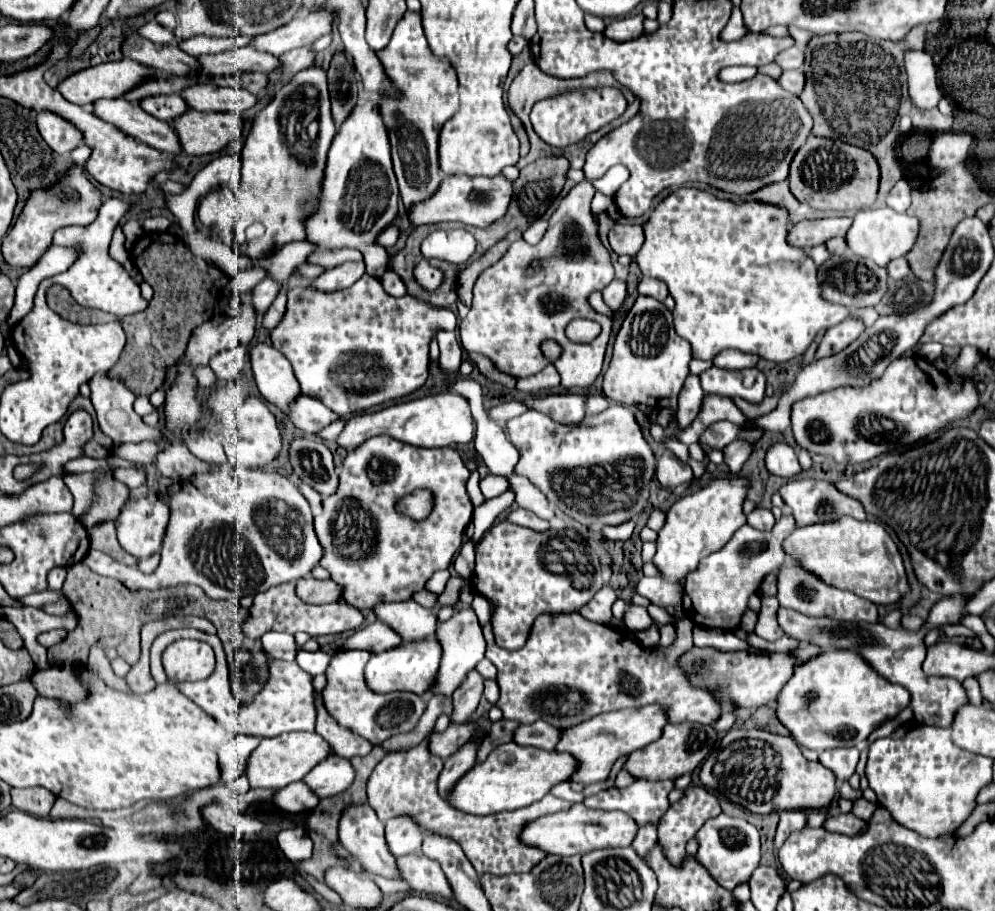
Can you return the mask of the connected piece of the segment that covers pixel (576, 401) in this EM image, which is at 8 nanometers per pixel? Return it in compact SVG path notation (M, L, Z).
M553 394L553 396L545 396L545 398L527 398L527 400L523 400L523 404L529 410L547 414L549 418L553 418L559 424L579 424L585 418L585 398L577 396L577 394Z

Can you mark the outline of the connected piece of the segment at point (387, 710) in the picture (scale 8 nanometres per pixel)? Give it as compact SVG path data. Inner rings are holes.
M343 650L335 654L327 666L327 686L323 690L323 702L327 712L337 720L339 726L363 736L373 746L385 742L395 734L403 734L415 728L417 720L425 710L425 702L417 694L393 692L393 694L373 694L363 682L363 668L369 660L365 650Z

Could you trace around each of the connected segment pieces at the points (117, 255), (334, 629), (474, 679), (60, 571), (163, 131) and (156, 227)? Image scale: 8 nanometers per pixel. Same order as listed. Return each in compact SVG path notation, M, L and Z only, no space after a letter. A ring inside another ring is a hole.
M111 240L111 246L109 246L109 256L119 262L119 264L125 264L129 260L129 254L125 252L123 248L123 240Z
M279 584L277 588L269 588L267 592L261 592L255 596L253 606L249 608L249 618L241 624L241 632L251 638L251 640L259 640L265 632L277 630L277 632L287 632L287 634L295 634L295 632L307 632L309 636L323 636L323 634L341 634L347 630L355 630L363 624L363 614L349 606L343 600L331 602L331 604L305 604L295 596L295 584Z
M477 670L469 672L469 678L453 692L453 712L451 722L461 724L467 722L469 716L475 712L479 698L483 694L483 676L477 674Z
M53 568L49 572L49 588L51 590L61 590L63 588L63 582L65 582L65 576L67 576L67 570L65 568Z
M125 98L97 100L93 102L93 114L113 124L115 128L119 128L123 134L153 146L155 150L167 150L173 154L181 154L179 140L173 128L167 122L161 122L153 118L151 114L143 112L139 104L131 104Z
M163 216L145 218L145 222L143 222L143 228L149 232L165 232L165 230L169 230L169 226L171 226L171 220L167 220Z

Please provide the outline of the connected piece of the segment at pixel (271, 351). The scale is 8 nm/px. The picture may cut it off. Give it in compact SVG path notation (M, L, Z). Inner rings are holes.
M259 340L251 344L247 354L251 358L255 382L261 396L285 412L293 396L301 394L289 360L277 348L273 348L273 344Z

